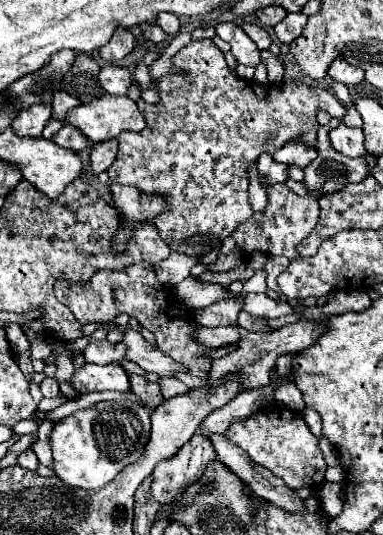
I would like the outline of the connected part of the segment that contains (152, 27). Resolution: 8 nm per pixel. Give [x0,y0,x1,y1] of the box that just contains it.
[140,24,166,44]

